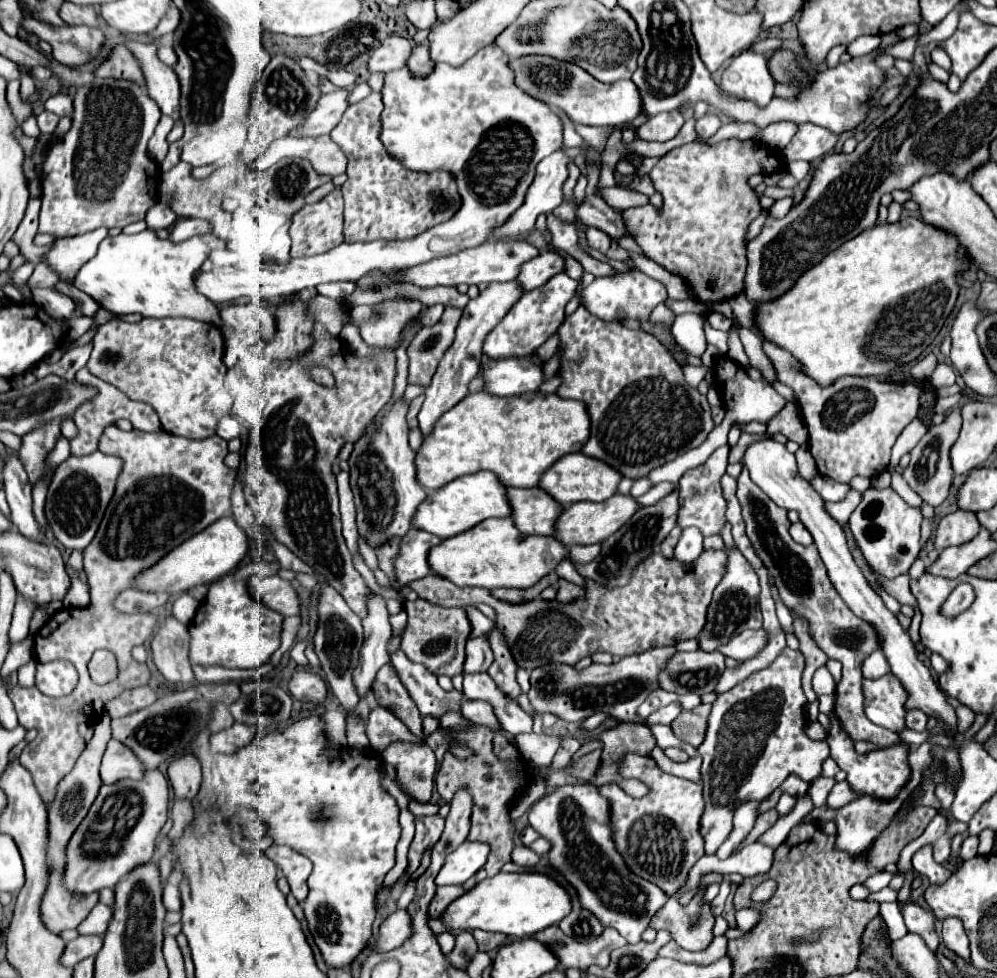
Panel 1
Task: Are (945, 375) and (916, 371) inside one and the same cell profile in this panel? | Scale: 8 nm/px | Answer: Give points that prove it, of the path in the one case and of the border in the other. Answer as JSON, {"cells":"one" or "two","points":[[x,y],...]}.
{"cells":"two","points":[[928,382],[931,378],[931,375],[933,374],[933,371],[935,371],[937,365],[941,362],[941,360]]}

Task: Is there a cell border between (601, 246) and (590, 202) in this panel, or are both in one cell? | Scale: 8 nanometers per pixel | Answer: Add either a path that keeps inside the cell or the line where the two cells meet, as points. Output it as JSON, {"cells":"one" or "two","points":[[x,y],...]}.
{"cells":"two","points":[[589,227],[596,227],[597,229],[604,231],[605,233],[607,233],[607,235],[609,235],[609,237],[611,237],[613,241]]}

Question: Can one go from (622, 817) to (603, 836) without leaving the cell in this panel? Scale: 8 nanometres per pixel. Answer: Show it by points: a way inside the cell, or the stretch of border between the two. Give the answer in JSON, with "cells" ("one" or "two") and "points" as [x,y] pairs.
{"cells":"two","points":[[599,786],[599,791],[611,804],[614,840],[627,867],[635,875],[651,881],[651,883],[654,883],[663,890]]}

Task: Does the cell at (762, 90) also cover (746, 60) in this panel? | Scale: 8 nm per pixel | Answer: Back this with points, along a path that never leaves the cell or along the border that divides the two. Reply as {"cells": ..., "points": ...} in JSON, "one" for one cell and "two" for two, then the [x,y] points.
{"cells":"one","points":[[753,75]]}

